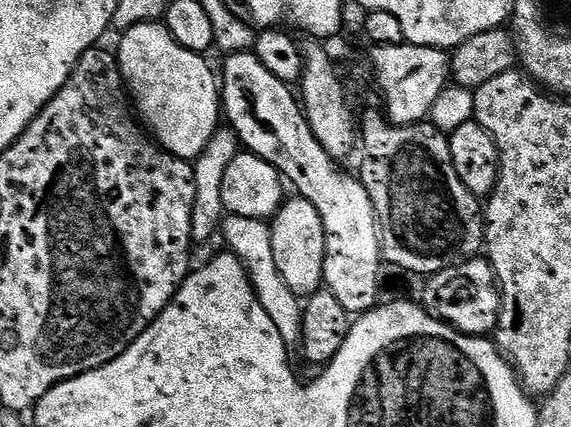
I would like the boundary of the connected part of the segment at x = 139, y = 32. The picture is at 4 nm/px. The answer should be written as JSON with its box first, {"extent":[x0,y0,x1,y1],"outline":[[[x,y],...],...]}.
{"extent":[117,23,221,161],"outline":[[[166,23],[138,24],[126,29],[120,36],[123,37],[119,40],[119,48],[117,47],[119,73],[123,75],[123,83],[133,101],[133,108],[138,119],[142,121],[146,131],[154,137],[163,151],[170,152],[172,156],[177,156],[180,160],[194,161],[205,149],[220,125],[221,84],[216,73],[215,76],[211,73],[210,66],[203,61],[206,59],[200,53],[178,44]]]}

